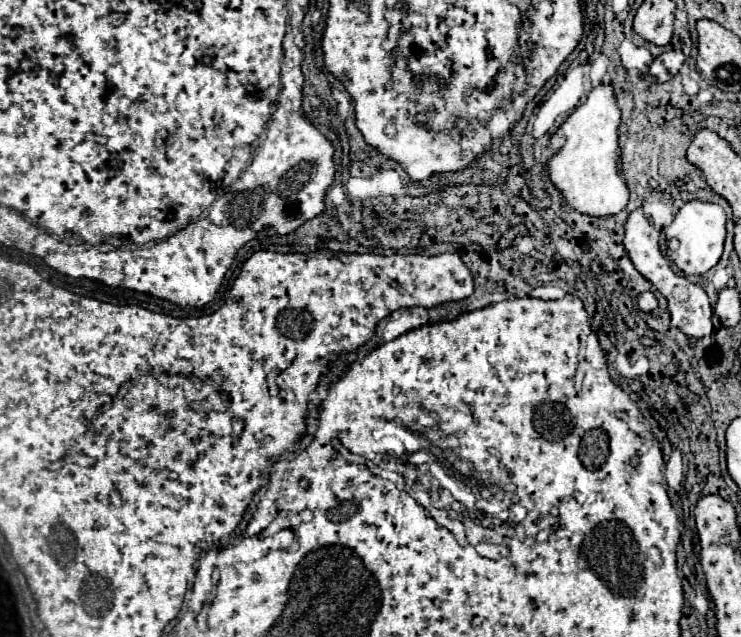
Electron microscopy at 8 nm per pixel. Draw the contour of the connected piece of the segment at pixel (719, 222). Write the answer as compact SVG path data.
M699 200L683 204L675 214L675 220L667 226L667 256L685 274L705 274L721 258L725 240L725 218L725 210L719 204Z

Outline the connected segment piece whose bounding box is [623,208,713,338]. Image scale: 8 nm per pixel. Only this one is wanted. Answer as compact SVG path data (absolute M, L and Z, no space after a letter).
M643 208L633 210L627 220L625 220L625 234L623 234L623 246L629 254L629 260L633 262L635 270L645 276L665 298L667 298L667 308L671 312L671 322L675 328L679 328L683 334L691 338L703 338L709 336L713 326L711 326L711 316L713 308L709 304L709 298L705 290L693 282L689 282L685 276L677 276L667 258L659 252L659 230L645 218Z

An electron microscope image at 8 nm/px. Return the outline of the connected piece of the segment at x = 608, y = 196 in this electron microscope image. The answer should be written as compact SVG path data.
M595 86L587 100L577 106L559 126L557 134L565 134L565 144L547 160L547 174L565 202L579 214L611 216L621 212L629 202L629 190L619 168L619 122L621 110L615 102L611 86Z

